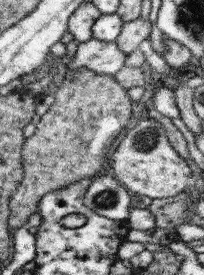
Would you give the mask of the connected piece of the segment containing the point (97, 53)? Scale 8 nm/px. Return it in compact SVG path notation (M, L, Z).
M90 38L86 42L78 43L72 61L66 65L64 77L71 77L80 67L88 67L96 74L113 75L123 66L125 56L116 41Z

